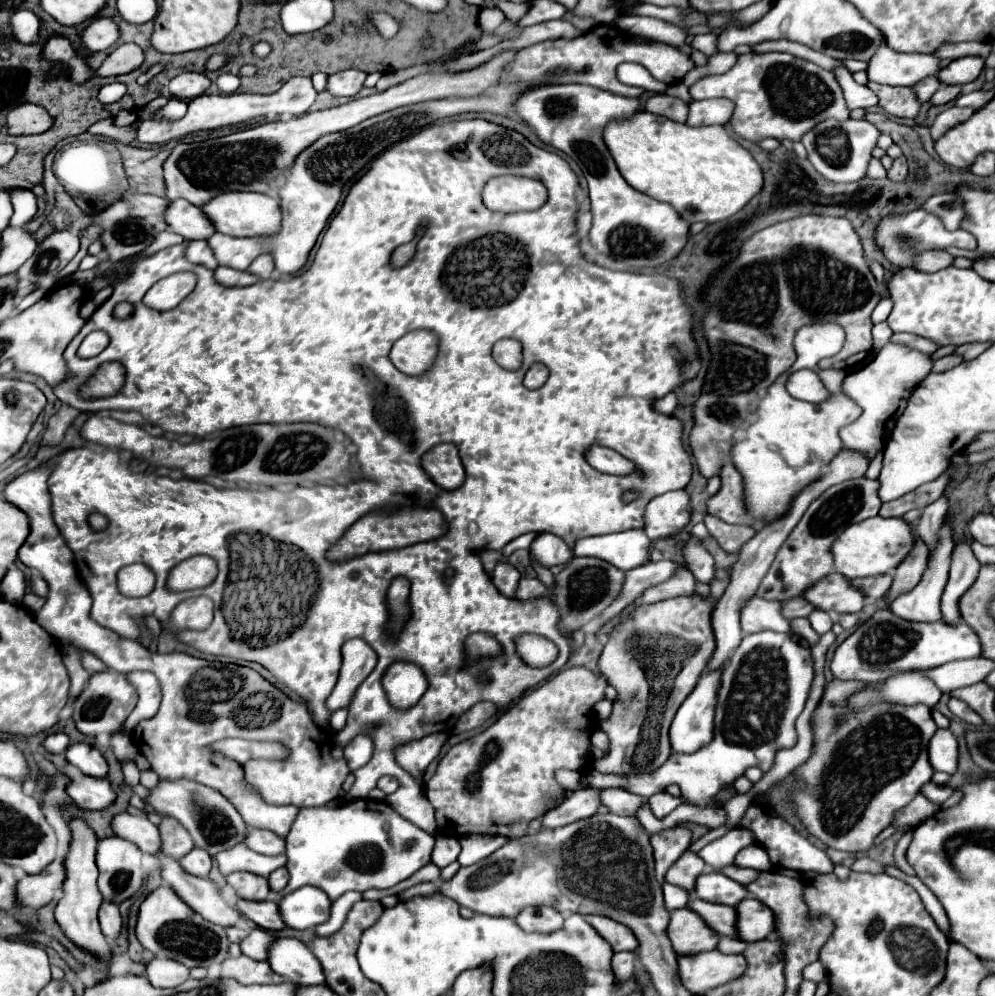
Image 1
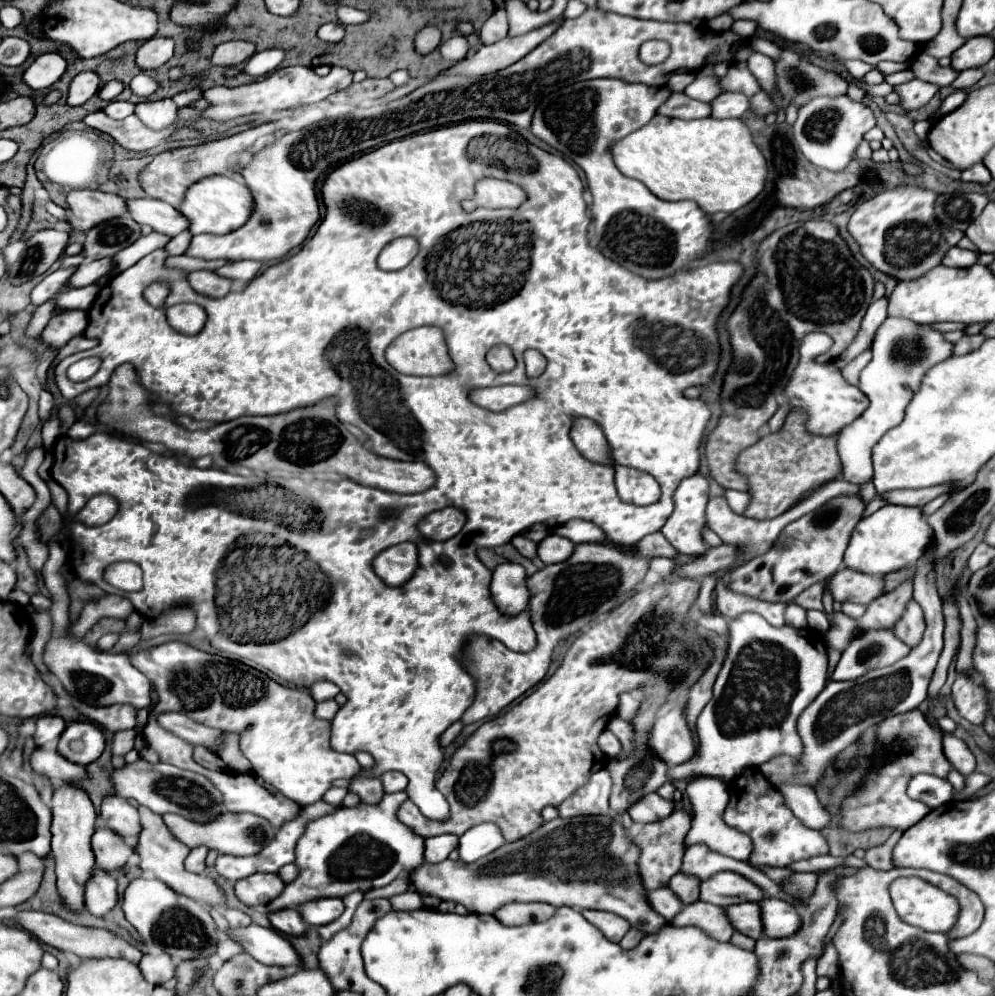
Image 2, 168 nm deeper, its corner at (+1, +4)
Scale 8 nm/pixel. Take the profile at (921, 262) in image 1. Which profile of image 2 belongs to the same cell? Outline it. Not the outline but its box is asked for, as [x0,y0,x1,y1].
[943,247,977,267]

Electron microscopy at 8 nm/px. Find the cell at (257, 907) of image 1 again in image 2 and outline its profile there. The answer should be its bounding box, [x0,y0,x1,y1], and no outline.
[267,909,307,935]

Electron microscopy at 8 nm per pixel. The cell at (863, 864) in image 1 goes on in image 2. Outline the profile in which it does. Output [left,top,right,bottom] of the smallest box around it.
[865,831,901,871]

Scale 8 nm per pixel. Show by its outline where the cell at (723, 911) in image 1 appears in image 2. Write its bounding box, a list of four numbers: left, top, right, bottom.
[725,903,761,939]

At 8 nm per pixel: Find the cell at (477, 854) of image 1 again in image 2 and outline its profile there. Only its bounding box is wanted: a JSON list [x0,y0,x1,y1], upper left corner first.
[459,823,505,863]

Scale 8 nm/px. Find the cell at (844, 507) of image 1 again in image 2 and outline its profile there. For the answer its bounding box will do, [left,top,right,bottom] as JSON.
[729,497,865,603]

